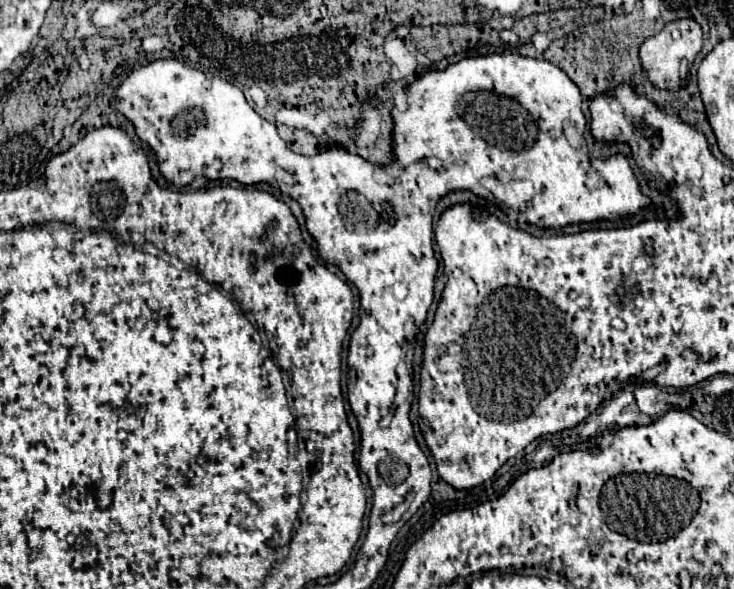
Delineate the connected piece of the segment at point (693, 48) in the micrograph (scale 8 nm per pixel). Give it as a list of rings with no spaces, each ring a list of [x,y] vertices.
[[[675,19],[667,23],[655,37],[645,39],[639,49],[639,59],[649,75],[649,81],[655,83],[659,89],[679,89],[683,83],[679,75],[681,61],[685,59],[691,65],[697,53],[701,51],[701,43],[703,43],[703,31],[699,23],[693,19]]]

